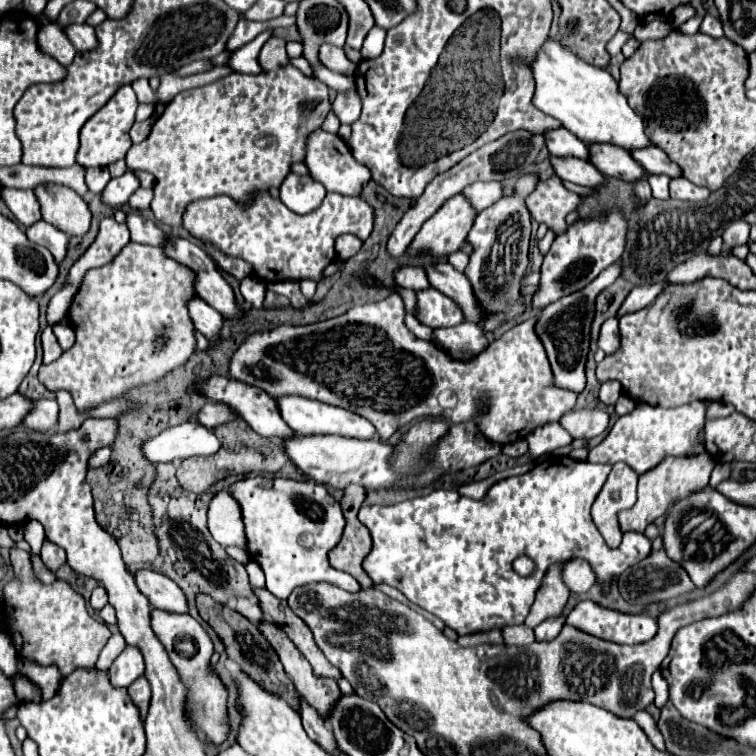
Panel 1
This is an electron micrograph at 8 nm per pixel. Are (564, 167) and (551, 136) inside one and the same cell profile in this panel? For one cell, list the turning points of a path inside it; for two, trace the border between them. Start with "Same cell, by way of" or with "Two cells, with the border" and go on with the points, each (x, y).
Two cells, with the border (550, 156), (555, 156), (558, 158), (572, 157), (579, 158), (580, 160), (590, 161)

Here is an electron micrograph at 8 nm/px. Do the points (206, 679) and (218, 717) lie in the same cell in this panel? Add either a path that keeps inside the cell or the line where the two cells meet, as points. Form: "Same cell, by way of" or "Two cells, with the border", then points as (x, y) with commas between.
Same cell, by way of (214, 698)

